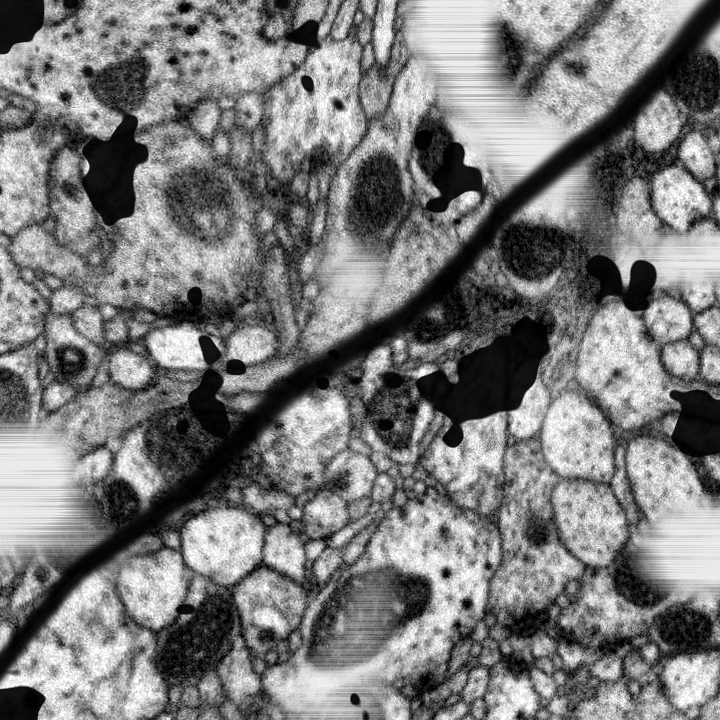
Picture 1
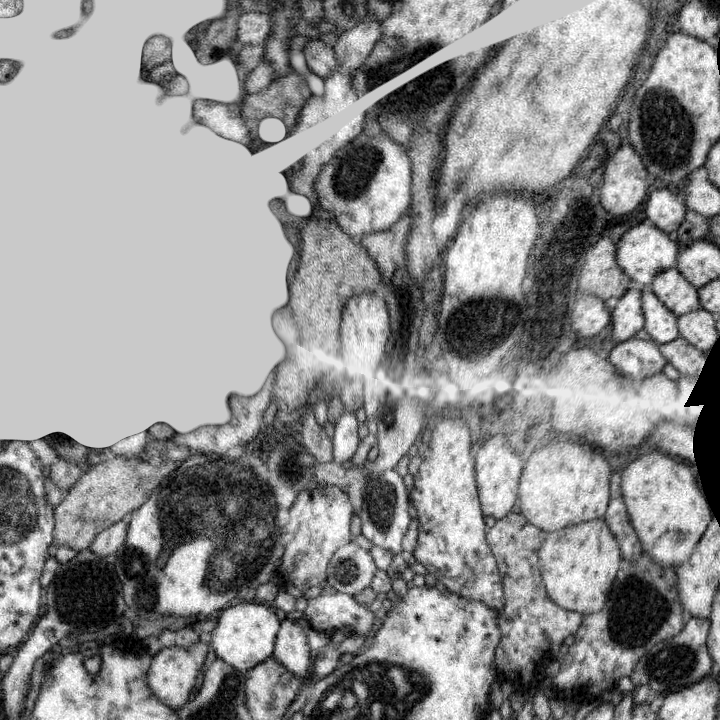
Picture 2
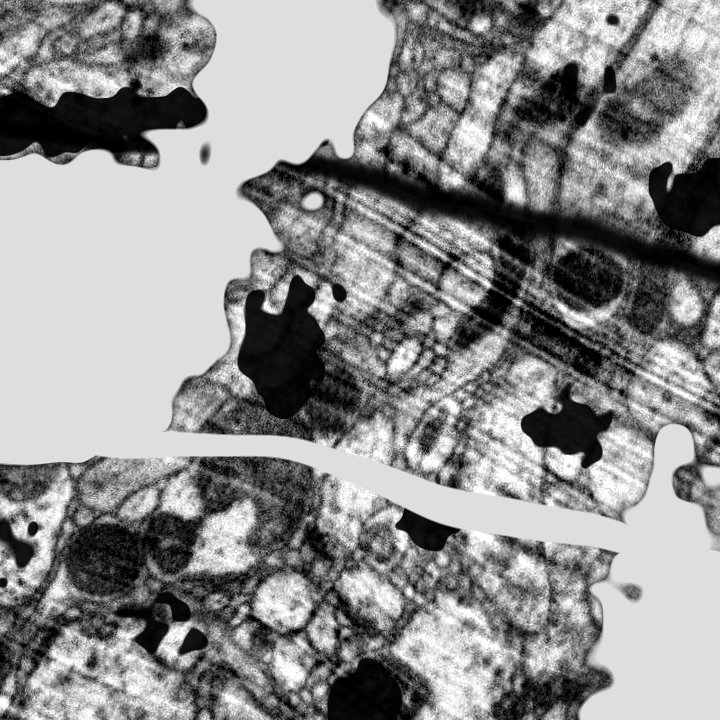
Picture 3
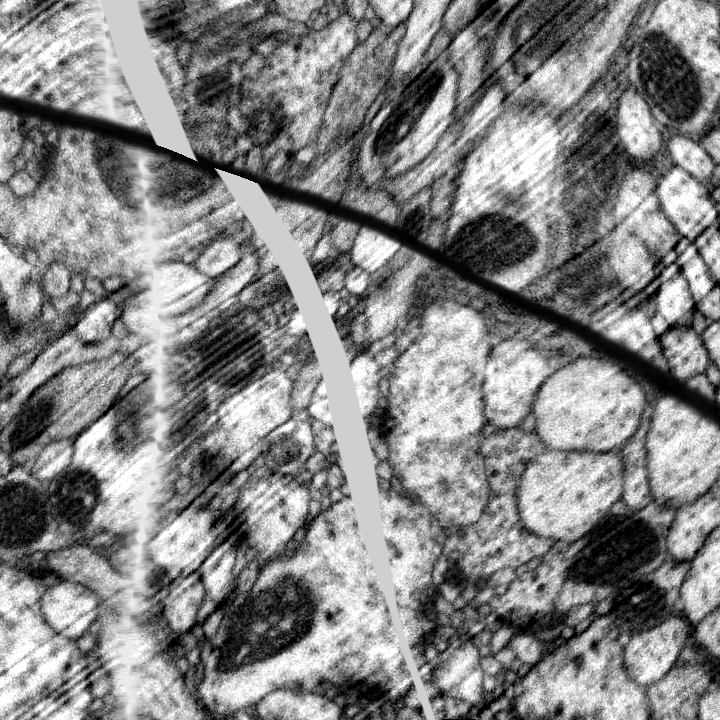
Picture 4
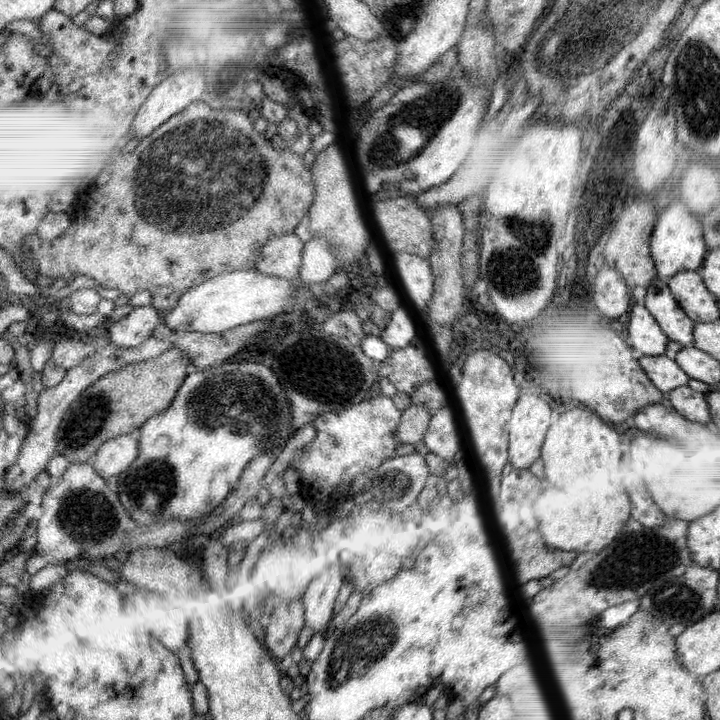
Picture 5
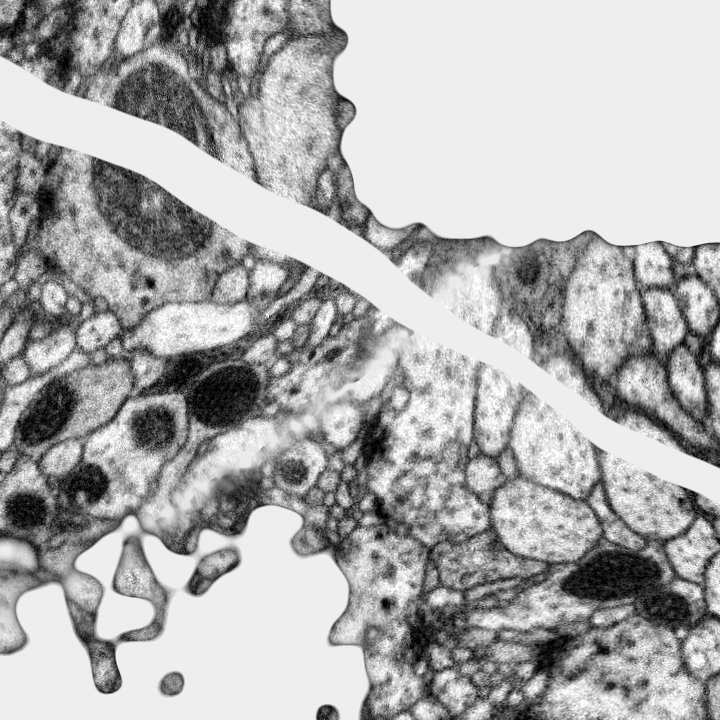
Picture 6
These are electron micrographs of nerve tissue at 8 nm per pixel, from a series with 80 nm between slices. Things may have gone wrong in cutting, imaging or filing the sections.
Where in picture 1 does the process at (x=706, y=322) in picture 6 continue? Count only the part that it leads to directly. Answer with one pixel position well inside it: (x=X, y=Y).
(x=718, y=332)

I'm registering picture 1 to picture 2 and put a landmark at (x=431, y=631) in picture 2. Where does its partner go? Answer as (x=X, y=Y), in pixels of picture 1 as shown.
(x=421, y=546)

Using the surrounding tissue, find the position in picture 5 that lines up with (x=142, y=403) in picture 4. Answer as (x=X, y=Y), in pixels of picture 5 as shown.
(x=206, y=394)

